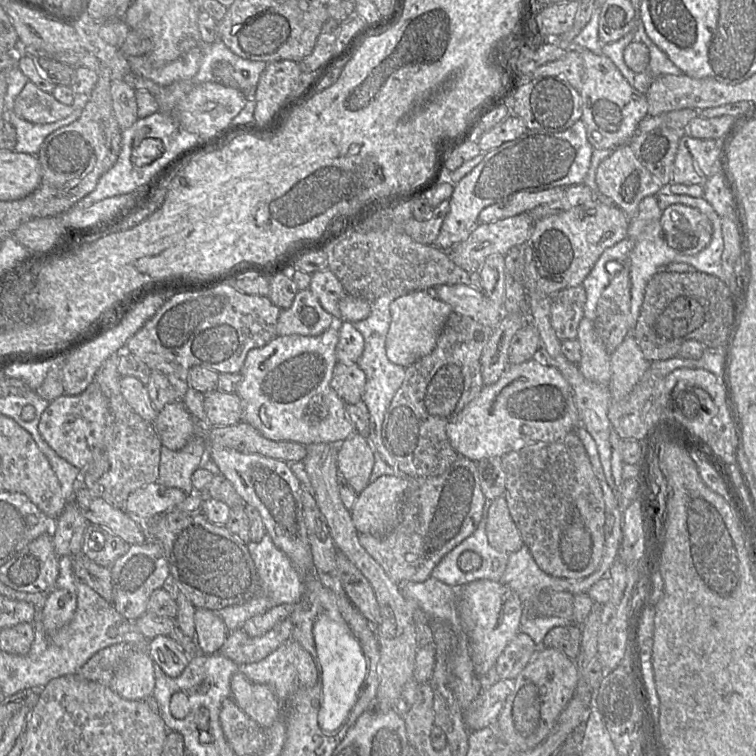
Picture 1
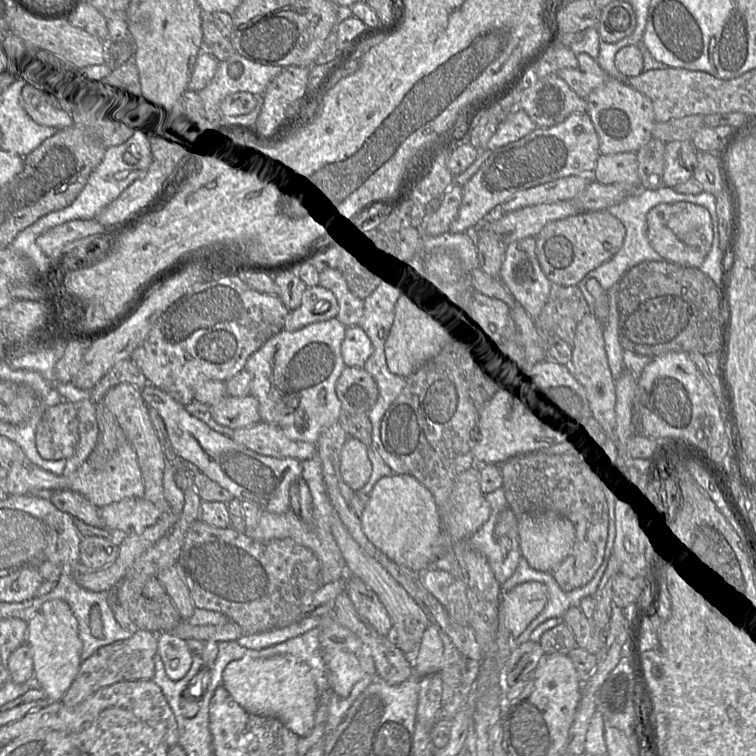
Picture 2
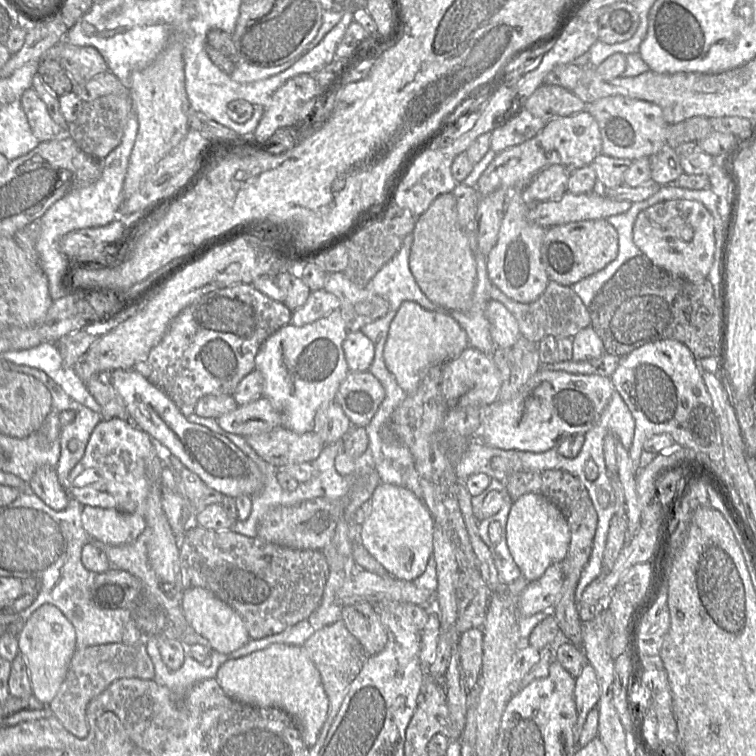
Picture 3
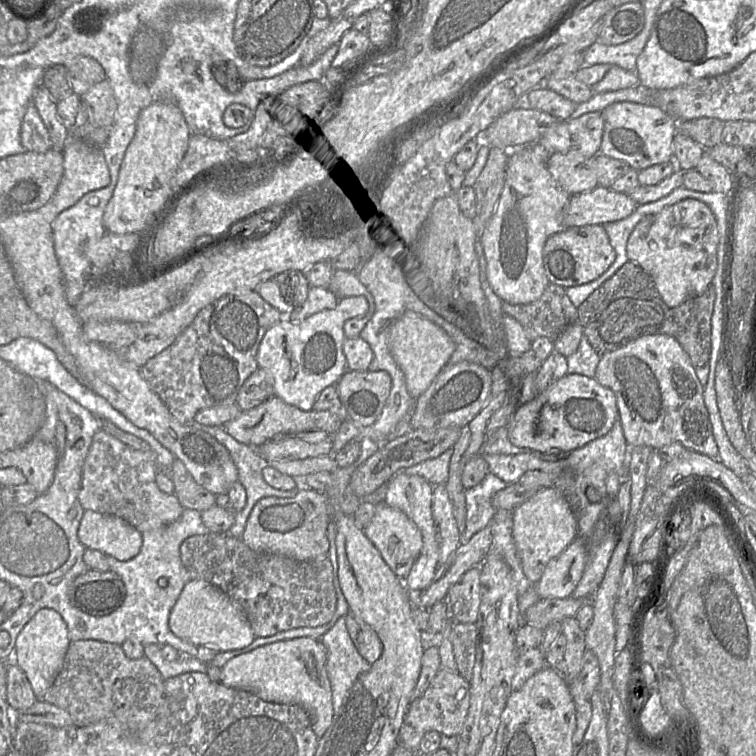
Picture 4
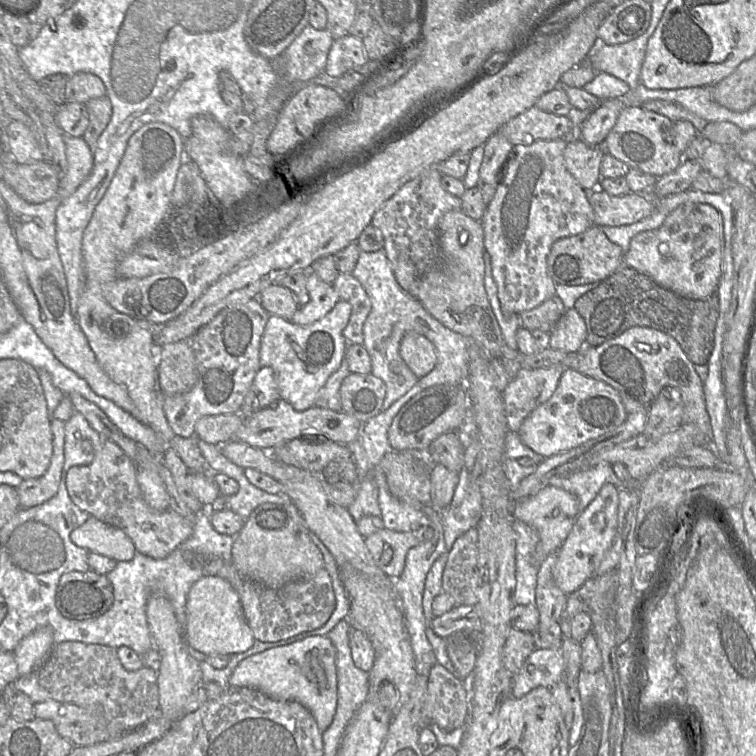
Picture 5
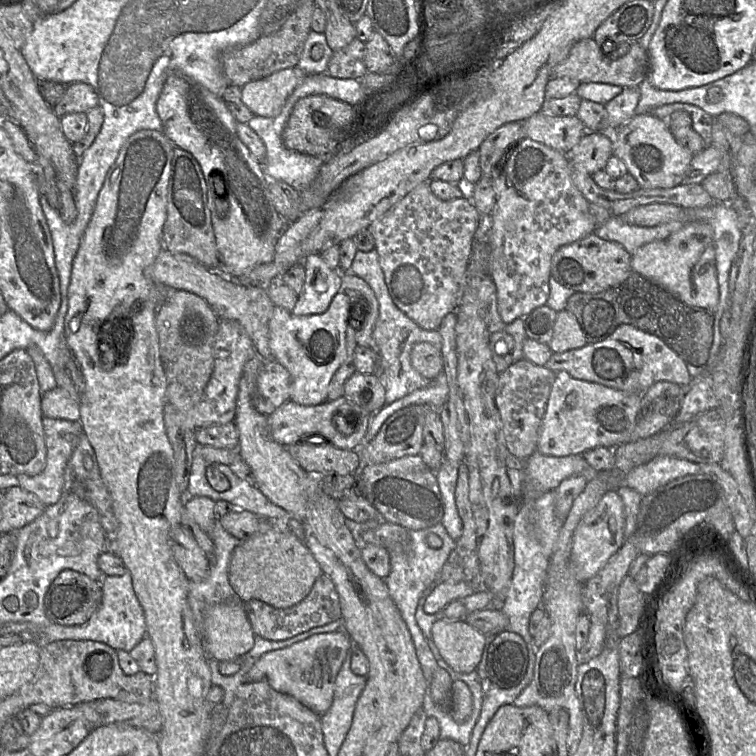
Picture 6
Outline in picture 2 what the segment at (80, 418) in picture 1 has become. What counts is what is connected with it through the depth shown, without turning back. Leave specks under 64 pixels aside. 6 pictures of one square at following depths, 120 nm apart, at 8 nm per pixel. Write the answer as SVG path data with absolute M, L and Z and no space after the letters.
M63 401L44 411L36 428L36 448L43 459L69 459L78 441L78 417L74 403Z

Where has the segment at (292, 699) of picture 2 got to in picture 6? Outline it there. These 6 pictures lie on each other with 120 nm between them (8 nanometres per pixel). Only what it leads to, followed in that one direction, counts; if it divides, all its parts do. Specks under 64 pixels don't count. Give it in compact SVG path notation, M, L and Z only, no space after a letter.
M344 631L312 635L261 656L248 671L247 680L265 682L277 692L294 697L321 716L332 705L337 674L354 646L352 639Z

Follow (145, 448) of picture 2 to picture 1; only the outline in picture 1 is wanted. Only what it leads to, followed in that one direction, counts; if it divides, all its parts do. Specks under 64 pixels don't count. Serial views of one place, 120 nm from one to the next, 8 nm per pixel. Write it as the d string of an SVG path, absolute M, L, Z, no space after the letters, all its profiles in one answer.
M120 376L119 386L123 398L132 410L145 421L154 423L158 412L151 403L147 387L132 376Z

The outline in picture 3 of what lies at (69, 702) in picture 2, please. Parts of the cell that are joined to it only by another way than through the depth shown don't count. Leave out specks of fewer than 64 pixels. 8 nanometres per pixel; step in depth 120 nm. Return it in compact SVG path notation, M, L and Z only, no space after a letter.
M144 637L133 645L126 645L121 642L76 649L66 678L49 706L53 715L57 717L68 732L78 738L84 738L88 734L86 709L95 697L118 679L153 680L154 676L154 664L147 653Z

